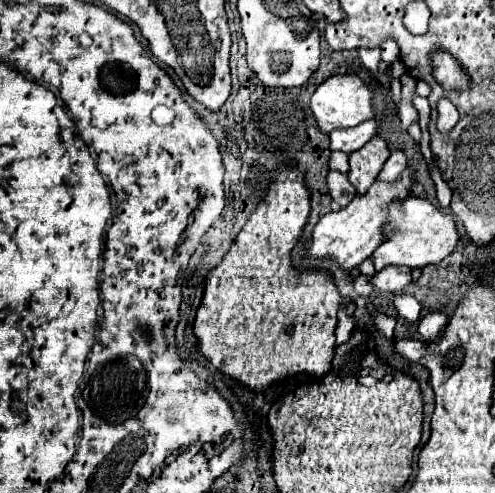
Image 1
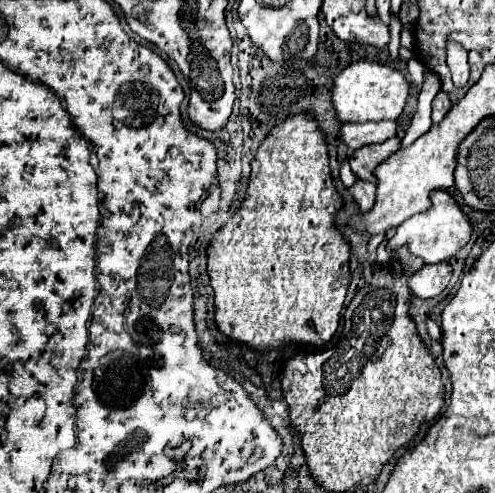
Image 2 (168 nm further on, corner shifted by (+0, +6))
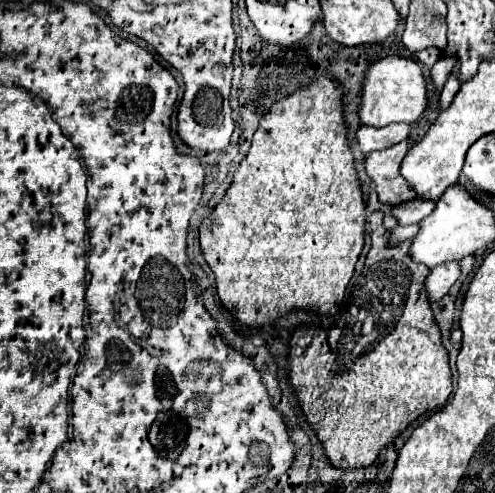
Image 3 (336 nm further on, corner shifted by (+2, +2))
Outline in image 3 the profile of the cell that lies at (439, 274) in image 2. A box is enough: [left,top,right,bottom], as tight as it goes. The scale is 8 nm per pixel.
[426,262,460,302]

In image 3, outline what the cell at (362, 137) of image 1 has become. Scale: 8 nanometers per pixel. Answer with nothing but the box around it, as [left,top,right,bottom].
[358,124,410,154]

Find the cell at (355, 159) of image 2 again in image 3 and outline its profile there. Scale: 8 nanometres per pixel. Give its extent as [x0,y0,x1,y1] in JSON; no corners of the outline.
[366,142,416,204]

